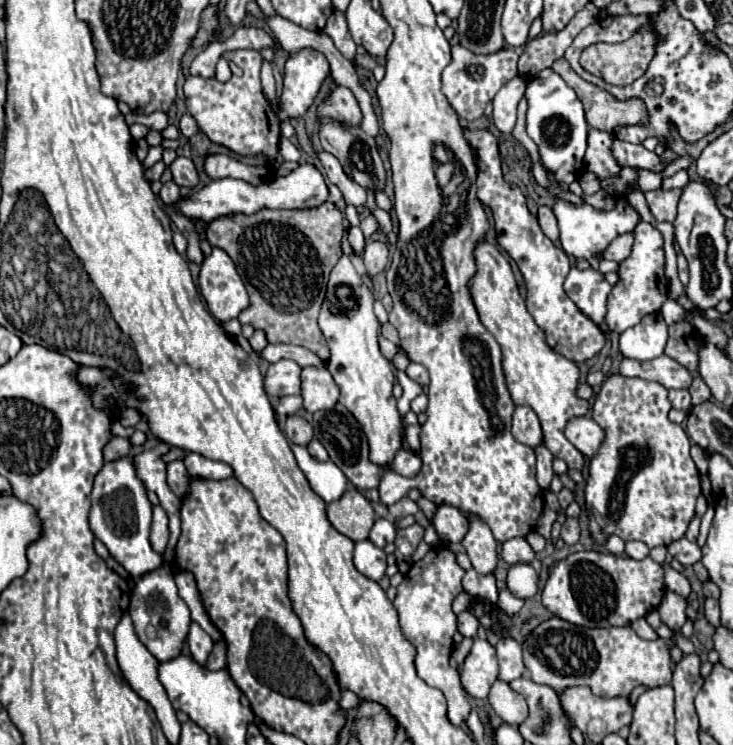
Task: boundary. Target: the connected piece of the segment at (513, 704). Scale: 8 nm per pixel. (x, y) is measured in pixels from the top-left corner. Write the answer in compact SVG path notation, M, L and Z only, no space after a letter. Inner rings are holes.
M497 680L491 686L491 692L487 696L487 702L491 704L493 712L507 724L519 726L521 720L527 716L527 704L525 698L511 690L511 686L503 680Z

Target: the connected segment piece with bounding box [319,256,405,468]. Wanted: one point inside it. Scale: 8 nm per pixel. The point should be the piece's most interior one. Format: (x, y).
(347, 320)

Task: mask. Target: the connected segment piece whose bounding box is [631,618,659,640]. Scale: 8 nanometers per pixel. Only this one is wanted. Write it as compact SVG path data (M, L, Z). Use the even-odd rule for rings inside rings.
M639 618L639 620L635 620L633 624L631 624L631 628L641 636L641 638L645 638L645 640L659 640L659 636L657 636L657 632L645 622L645 618Z

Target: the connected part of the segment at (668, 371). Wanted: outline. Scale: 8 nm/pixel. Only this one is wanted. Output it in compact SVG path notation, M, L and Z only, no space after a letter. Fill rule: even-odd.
M665 354L653 360L645 360L645 362L625 358L621 362L621 374L631 376L631 378L659 382L667 390L669 388L689 388L689 380L691 380L689 372L685 372L681 364L677 364L675 360L669 360L669 356Z

